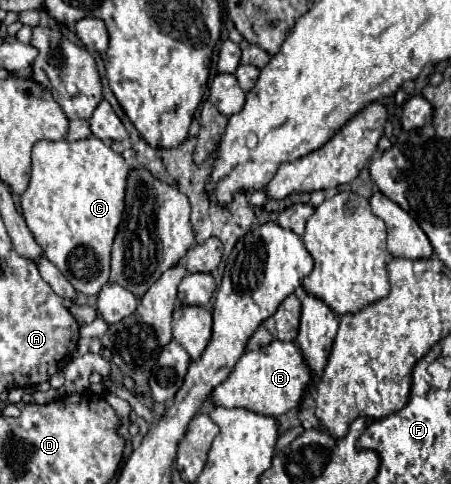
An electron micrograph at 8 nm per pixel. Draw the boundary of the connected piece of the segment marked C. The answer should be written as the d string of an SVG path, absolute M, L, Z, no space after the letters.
M89 137L83 141L39 141L33 147L33 173L27 191L21 195L23 219L33 233L43 255L57 265L63 277L83 295L97 295L109 281L109 253L117 235L117 225L125 209L125 187L131 169L125 159L107 147L101 139Z

